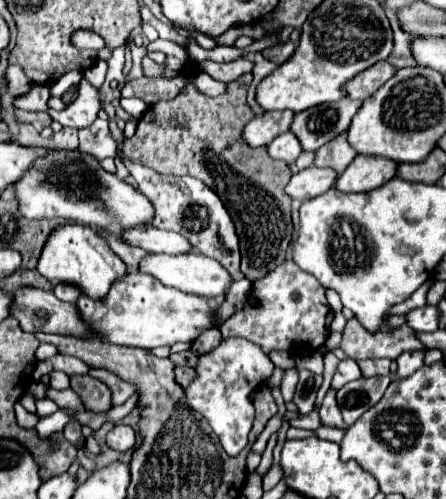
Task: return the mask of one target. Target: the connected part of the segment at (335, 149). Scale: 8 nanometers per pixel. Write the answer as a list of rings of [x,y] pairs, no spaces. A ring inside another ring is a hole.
[[[343,132],[337,138],[333,138],[333,142],[321,146],[321,150],[315,152],[315,166],[327,166],[333,168],[337,174],[341,174],[355,156],[357,152],[349,146],[347,134]]]

